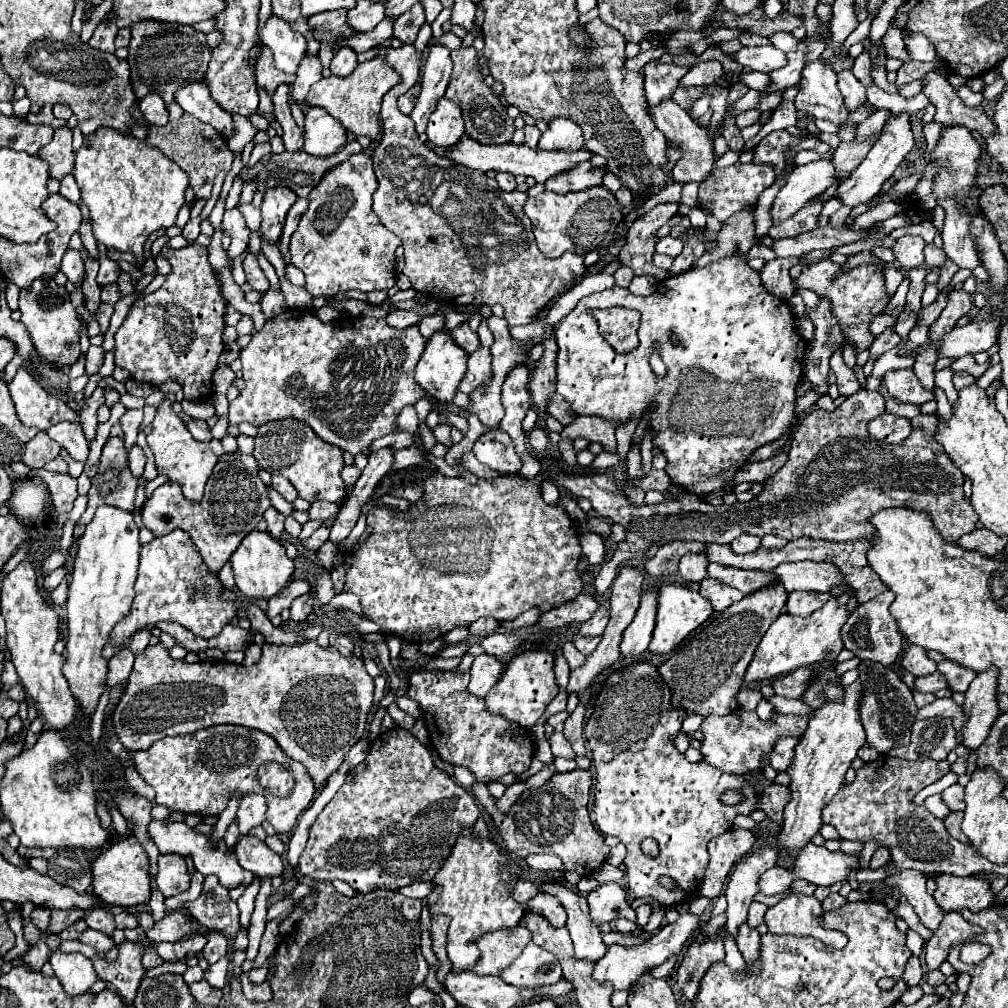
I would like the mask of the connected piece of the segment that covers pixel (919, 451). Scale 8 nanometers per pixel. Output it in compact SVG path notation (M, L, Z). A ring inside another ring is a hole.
M859 390L853 396L849 396L835 412L825 412L825 410L815 410L807 414L797 428L791 434L791 448L789 448L789 462L765 482L763 492L755 496L751 502L737 502L733 508L721 508L721 506L711 506L697 498L697 494L685 492L683 500L663 500L661 504L643 504L637 506L629 502L629 498L623 496L617 480L611 474L583 474L583 476L573 476L573 474L563 474L561 468L553 462L553 456L541 456L537 458L541 462L541 472L553 480L559 482L567 492L573 496L583 496L591 500L593 510L609 518L613 522L619 522L625 528L625 542L621 542L613 554L613 558L601 566L597 578L595 578L595 590L597 594L605 594L611 584L607 580L615 580L617 576L617 566L625 560L635 560L641 558L641 552L645 552L651 544L663 546L673 540L697 540L697 542L715 542L715 544L731 544L737 536L741 534L753 534L753 536L765 536L765 534L775 534L787 540L795 540L801 536L809 538L823 538L823 540L835 540L835 542L847 542L847 540L857 540L857 538L871 538L873 526L869 524L869 518L879 512L881 508L889 506L905 506L913 510L923 510L931 514L935 528L941 532L941 536L947 542L957 542L963 534L971 532L979 520L977 512L973 506L963 498L963 474L959 468L951 462L951 458L945 454L943 446L939 446L933 440L933 434L937 430L937 418L919 414L911 418L911 434L905 438L903 444L887 444L887 442L877 442L869 436L867 424L877 416L886 411L885 399L878 391Z

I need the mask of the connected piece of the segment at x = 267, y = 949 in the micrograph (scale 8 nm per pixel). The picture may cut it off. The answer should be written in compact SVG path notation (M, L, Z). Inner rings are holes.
M274 919L266 923L265 932L261 938L258 954L254 959L255 968L262 965L276 950L279 943L279 922L280 919Z

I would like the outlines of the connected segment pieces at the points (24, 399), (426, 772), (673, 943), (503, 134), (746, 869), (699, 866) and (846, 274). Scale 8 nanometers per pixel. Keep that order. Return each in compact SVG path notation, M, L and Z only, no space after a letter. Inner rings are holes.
M19 368L13 382L9 384L17 416L25 426L47 430L57 422L79 422L79 416L69 408L65 400L45 390L37 376L29 368Z
M395 726L391 732L381 734L381 736L371 744L367 758L365 758L357 768L353 768L353 770L347 774L345 784L339 788L339 792L333 796L333 800L319 812L319 816L317 816L315 822L311 824L307 846L305 846L305 850L301 852L301 856L299 856L297 874L299 874L299 876L309 876L309 878L313 878L313 880L327 880L327 882L343 880L343 882L347 882L353 890L363 892L363 894L373 892L373 890L399 890L399 888L409 886L409 884L413 884L413 882L431 882L433 876L435 876L435 874L439 872L439 868L443 866L445 858L449 856L449 852L451 852L451 848L453 848L453 844L455 844L455 840L457 840L459 830L465 828L465 826L471 826L471 824L477 820L477 816L479 816L479 808L477 808L477 804L475 804L473 794L471 794L467 788L457 786L455 780L449 778L445 772L437 770L437 768L433 766L433 758L431 758L431 754L429 754L429 750L427 750L411 732L407 732L407 730L399 728L399 726Z
M683 914L679 916L673 924L665 926L663 930L657 930L647 944L643 946L633 946L633 948L627 948L627 946L621 946L621 944L613 944L609 946L607 954L595 962L595 970L593 970L593 978L597 982L605 982L609 980L613 984L615 990L629 990L629 986L643 974L645 968L655 968L659 964L663 964L671 954L679 954L683 944L685 944L685 938L689 938L689 934L697 928L701 928L705 922L701 922L701 916L693 916L693 914Z
M469 46L469 48L453 50L451 60L453 60L453 74L451 74L445 98L457 102L457 106L461 108L463 120L465 120L465 134L477 140L479 144L499 144L499 146L509 144L515 132L513 120L507 116L507 110L499 102L499 98L485 84L483 74L479 72L479 60L477 60L475 48Z
M761 846L759 850L741 858L739 864L733 868L733 874L725 890L729 902L725 930L731 936L737 936L739 924L747 920L747 908L753 902L753 896L757 894L757 878L761 878L765 870L773 868L777 860L779 860L777 846Z
M633 662L621 670L615 670L607 676L601 692L595 698L595 706L591 716L585 722L585 740L593 756L593 770L595 770L595 802L593 814L595 824L601 832L617 836L621 844L627 848L625 866L627 866L627 880L629 890L635 898L653 896L661 902L661 906L679 906L687 898L687 890L695 892L701 884L705 868L709 864L707 844L711 838L723 834L733 826L737 814L751 814L757 808L757 790L755 786L743 776L725 774L705 760L691 764L685 756L675 748L675 736L681 732L681 724L687 718L687 712L671 702L671 690L657 672L651 662ZM737 788L745 794L745 802L737 806L725 806L719 802L721 792ZM651 836L659 844L659 854L655 858L645 856L641 852L641 842ZM659 878L671 878L677 888L665 888Z
M823 258L819 262L803 266L801 274L797 276L797 286L805 290L813 290L819 298L827 298L831 304L833 316L839 320L839 326L843 330L845 344L851 344L857 352L869 348L875 340L875 336L869 330L869 324L875 316L881 316L891 300L891 296L885 290L885 280L881 270L877 270L875 264L863 264L853 270L843 270L839 264L831 262L829 258Z

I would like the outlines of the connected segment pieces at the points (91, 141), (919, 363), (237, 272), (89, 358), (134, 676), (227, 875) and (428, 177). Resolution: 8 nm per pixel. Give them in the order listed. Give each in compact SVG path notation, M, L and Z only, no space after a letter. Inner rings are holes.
M99 128L85 136L83 146L75 152L73 176L89 208L97 242L131 252L137 260L143 260L143 246L155 230L175 224L189 184L189 176L161 150L113 128Z
M929 346L925 350L921 350L921 354L915 354L915 364L913 364L913 372L917 374L917 378L923 382L923 388L933 388L933 372L935 372L935 362L937 362L937 346Z
M247 248L240 256L233 259L232 276L235 282L241 287L246 283L246 275L243 269L243 260L250 253L250 249Z
M91 346L87 356L85 356L85 374L91 376L91 374L97 374L101 364L103 364L103 358L105 358L105 352L101 346Z
M315 640L295 646L265 644L259 662L249 668L223 660L207 660L197 664L173 660L169 650L159 642L157 646L147 646L145 652L135 656L135 666L131 670L125 694L113 714L113 726L117 726L115 734L119 742L131 752L147 750L153 742L165 736L183 736L215 724L255 728L275 738L289 758L305 764L315 786L323 786L341 766L351 746L361 740L371 706L373 678L367 674L363 660L355 656L341 656L333 646L321 648Z
M151 820L151 824L147 826L149 838L155 842L155 846L159 848L161 854L179 854L183 858L193 858L193 864L197 868L197 872L201 872L203 876L217 876L221 886L225 888L235 888L235 886L249 886L257 876L253 872L243 870L237 860L229 854L229 848L225 846L225 840L217 840L211 842L211 836L207 834L199 834L195 832L195 828L189 828L185 822L175 822L175 820Z
M401 46L399 50L387 48L387 64L401 76L401 84L385 94L381 106L381 140L373 152L373 168L377 176L377 192L373 196L373 212L379 216L385 228L401 238L405 250L403 274L411 280L413 288L439 298L445 304L455 306L483 306L501 304L505 308L505 320L509 326L531 324L535 314L555 298L565 286L585 272L583 256L565 252L557 260L545 258L533 238L531 222L523 212L527 194L503 192L495 178L469 170L447 158L437 156L415 134L413 120L403 116L397 108L397 98L405 94L419 80L421 54L415 46Z

